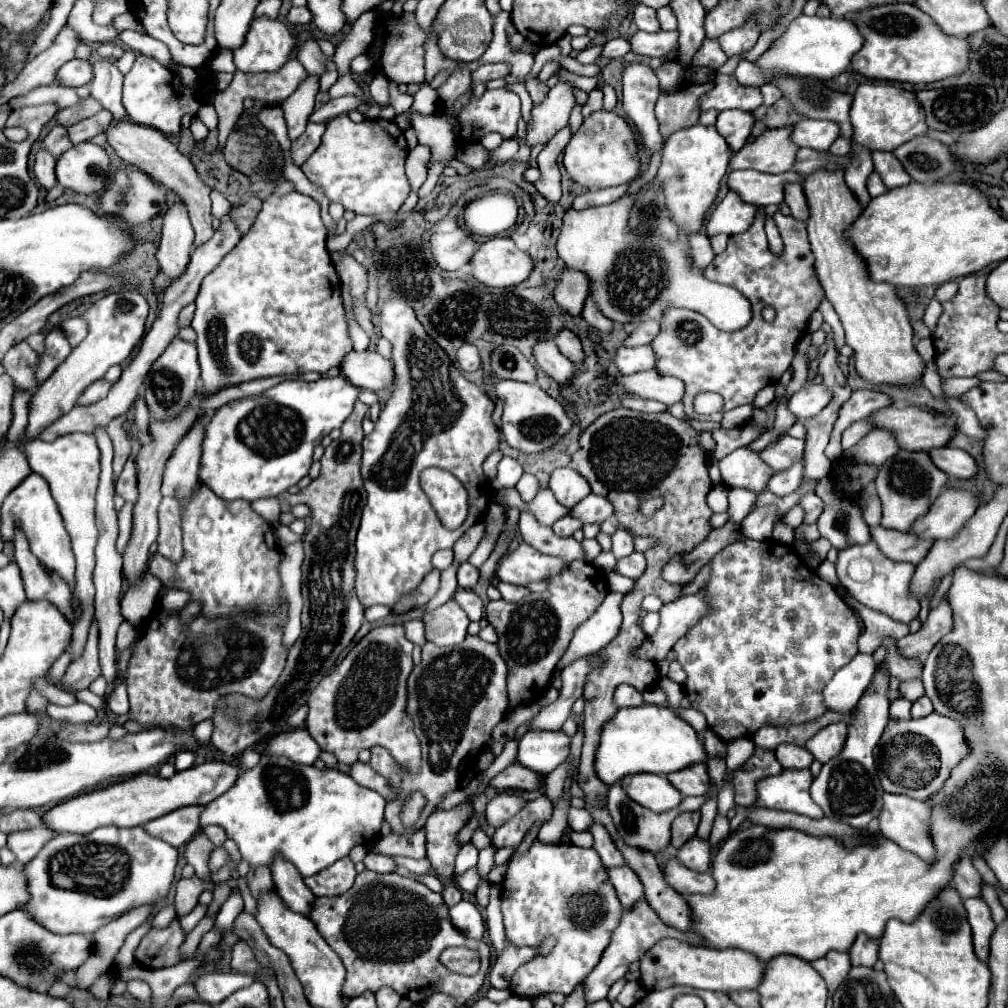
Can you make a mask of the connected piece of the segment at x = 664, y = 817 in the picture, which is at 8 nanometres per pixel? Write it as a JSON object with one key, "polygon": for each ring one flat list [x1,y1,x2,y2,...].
{"polygon":[[612,784,610,790,608,790,608,810,610,810,610,816,614,820,614,826,618,830,618,834,622,836,624,844,628,846,634,846,634,848,640,848,644,852,650,852,650,854,658,854,660,850,664,850,668,844,670,844,670,824,672,820,686,811,696,811,706,801,706,796,687,797,683,799,676,808,668,810,668,812,662,812,662,814,656,814,640,804,636,804,634,800,630,800,624,790,618,786,618,784]]}

